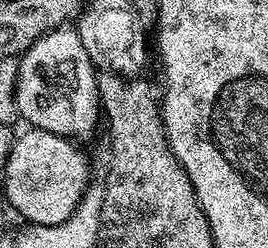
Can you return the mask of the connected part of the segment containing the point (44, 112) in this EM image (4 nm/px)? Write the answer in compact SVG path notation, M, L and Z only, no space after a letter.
M65 25L51 31L41 37L29 51L25 51L22 58L19 60L20 72L18 73L18 81L16 82L16 110L21 120L25 119L28 125L41 131L49 131L55 135L61 135L63 139L70 139L73 141L84 141L80 139L88 139L96 131L96 126L101 126L102 123L102 108L100 105L100 94L98 93L98 85L96 84L96 76L98 74L97 68L92 66L90 57L86 53L86 49L82 49L82 41L80 40L79 30L73 29L71 26Z

